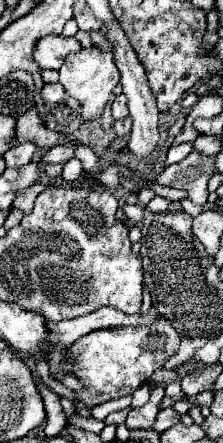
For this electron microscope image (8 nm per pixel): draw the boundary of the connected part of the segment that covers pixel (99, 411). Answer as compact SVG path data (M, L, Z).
M124 396L116 400L108 401L102 405L97 405L91 409L92 417L101 421L112 412L123 410L131 404L131 396Z

